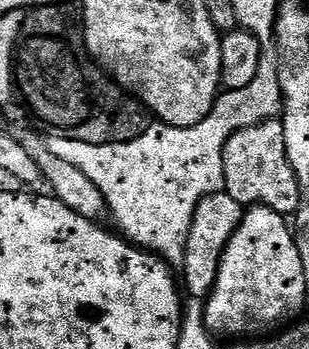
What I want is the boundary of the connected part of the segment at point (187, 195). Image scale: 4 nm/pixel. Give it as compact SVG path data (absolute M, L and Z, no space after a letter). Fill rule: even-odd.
M254 83L242 89L222 92L213 102L212 111L198 125L186 129L153 123L134 141L118 145L92 145L60 135L48 138L47 144L51 155L63 159L63 163L71 163L71 167L79 167L79 171L83 171L83 175L87 175L87 179L95 183L95 187L105 200L108 216L110 218L113 216L114 223L118 225L116 228L132 244L160 257L171 267L181 267L184 265L187 241L196 207L205 196L222 192L225 188L223 151L229 137L235 135L241 128L251 127L269 118L276 118L282 112L281 94L272 84L269 85Z

